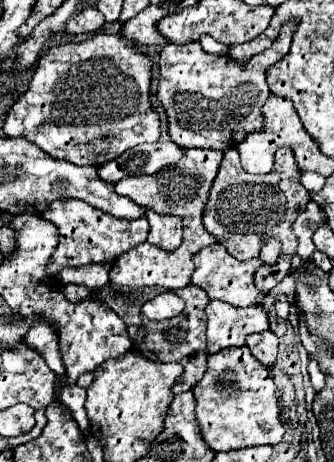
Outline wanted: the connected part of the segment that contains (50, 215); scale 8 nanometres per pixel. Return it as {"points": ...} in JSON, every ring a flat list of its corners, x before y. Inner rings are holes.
{"points":[[57,199,53,201,41,215,45,221,53,223,59,231,59,245,51,255,45,273,49,277,57,277,65,267,83,267,91,263,113,263,117,257,131,247,145,243,149,233,149,223,145,217,139,219,117,219,109,213,97,211,95,207,79,201,79,199]]}

